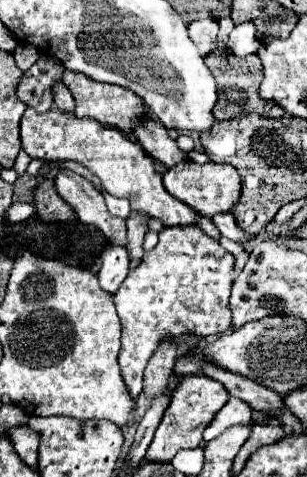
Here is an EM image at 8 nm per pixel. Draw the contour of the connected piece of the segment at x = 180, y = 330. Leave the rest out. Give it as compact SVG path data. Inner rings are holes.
M163 228L159 232L159 244L151 250L151 252L145 252L141 264L137 268L133 268L127 276L127 280L123 282L123 286L117 290L115 294L115 306L117 306L117 314L121 318L121 326L123 326L123 338L121 338L121 352L119 352L119 366L121 366L121 376L129 388L129 392L137 398L141 394L141 388L143 388L143 370L145 370L145 364L149 362L149 358L155 354L155 350L161 346L161 342L169 340L169 342L179 342L179 338L183 336L195 336L195 338L207 338L207 336L217 336L217 334L223 334L231 328L231 310L229 310L229 294L231 294L231 284L233 284L233 264L235 264L235 258L213 238L209 238L201 228Z

